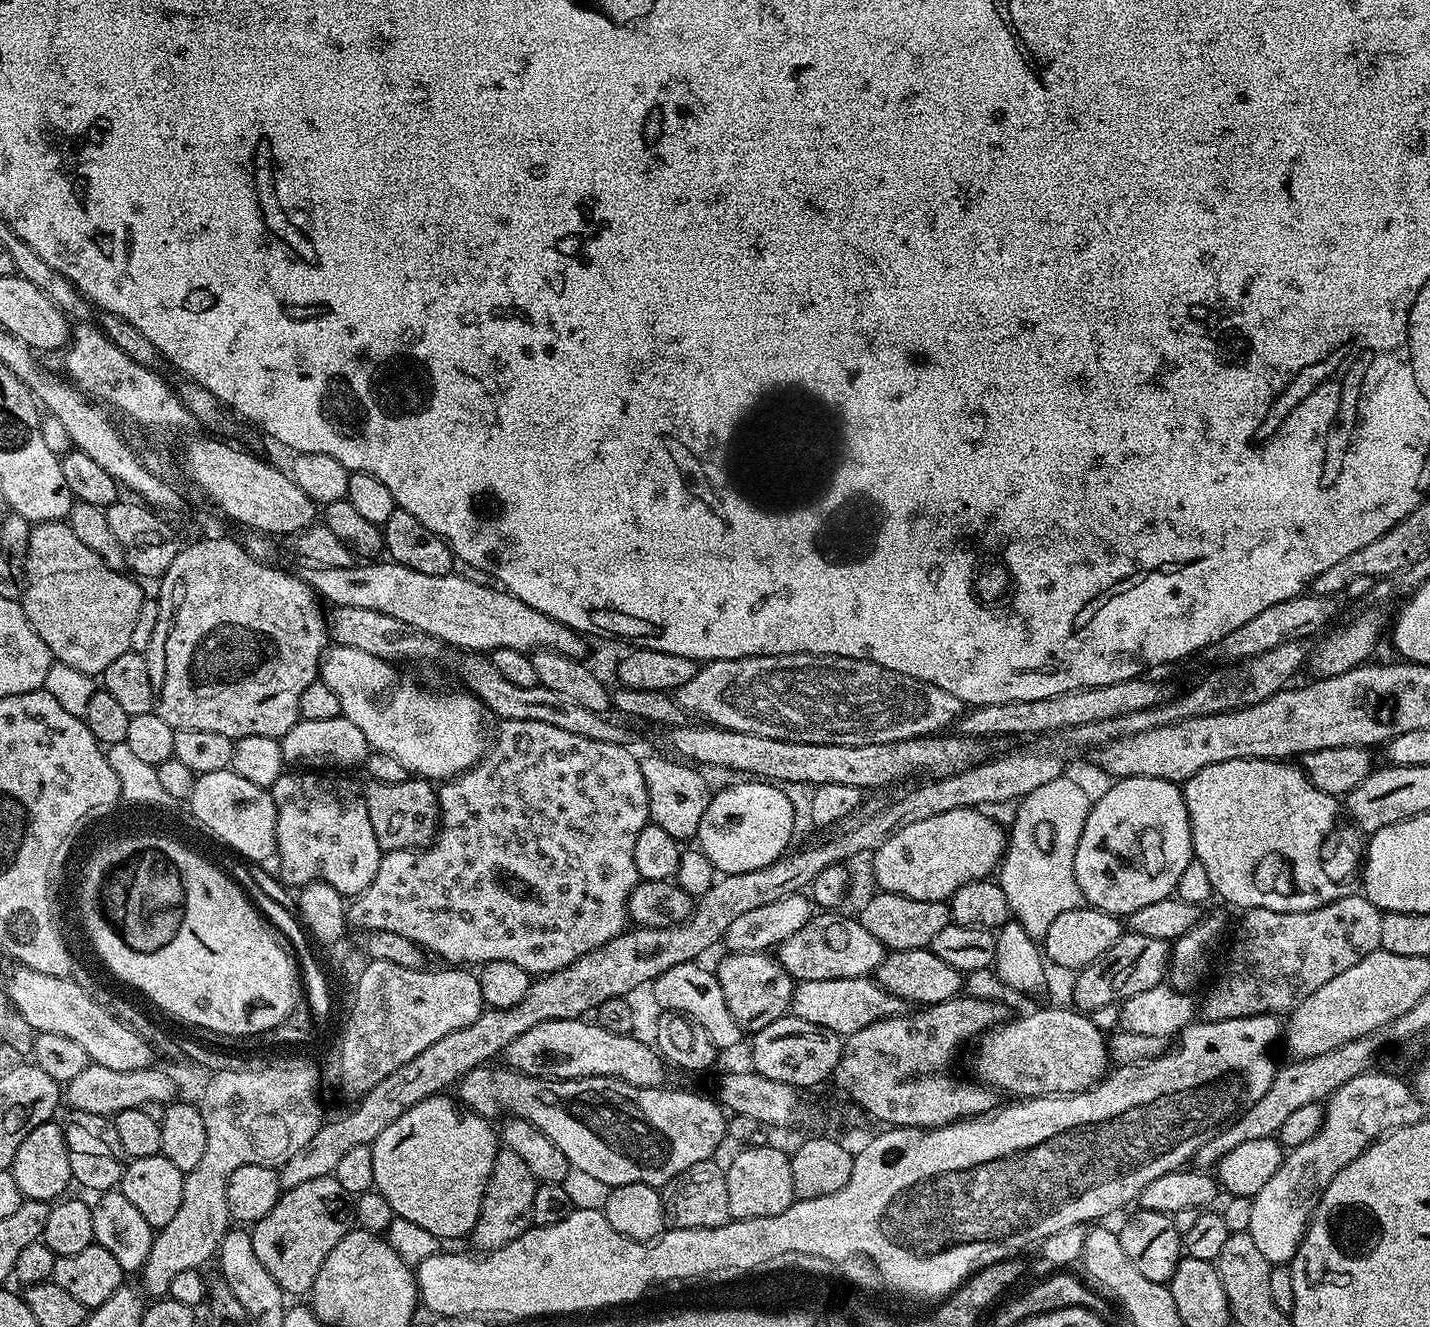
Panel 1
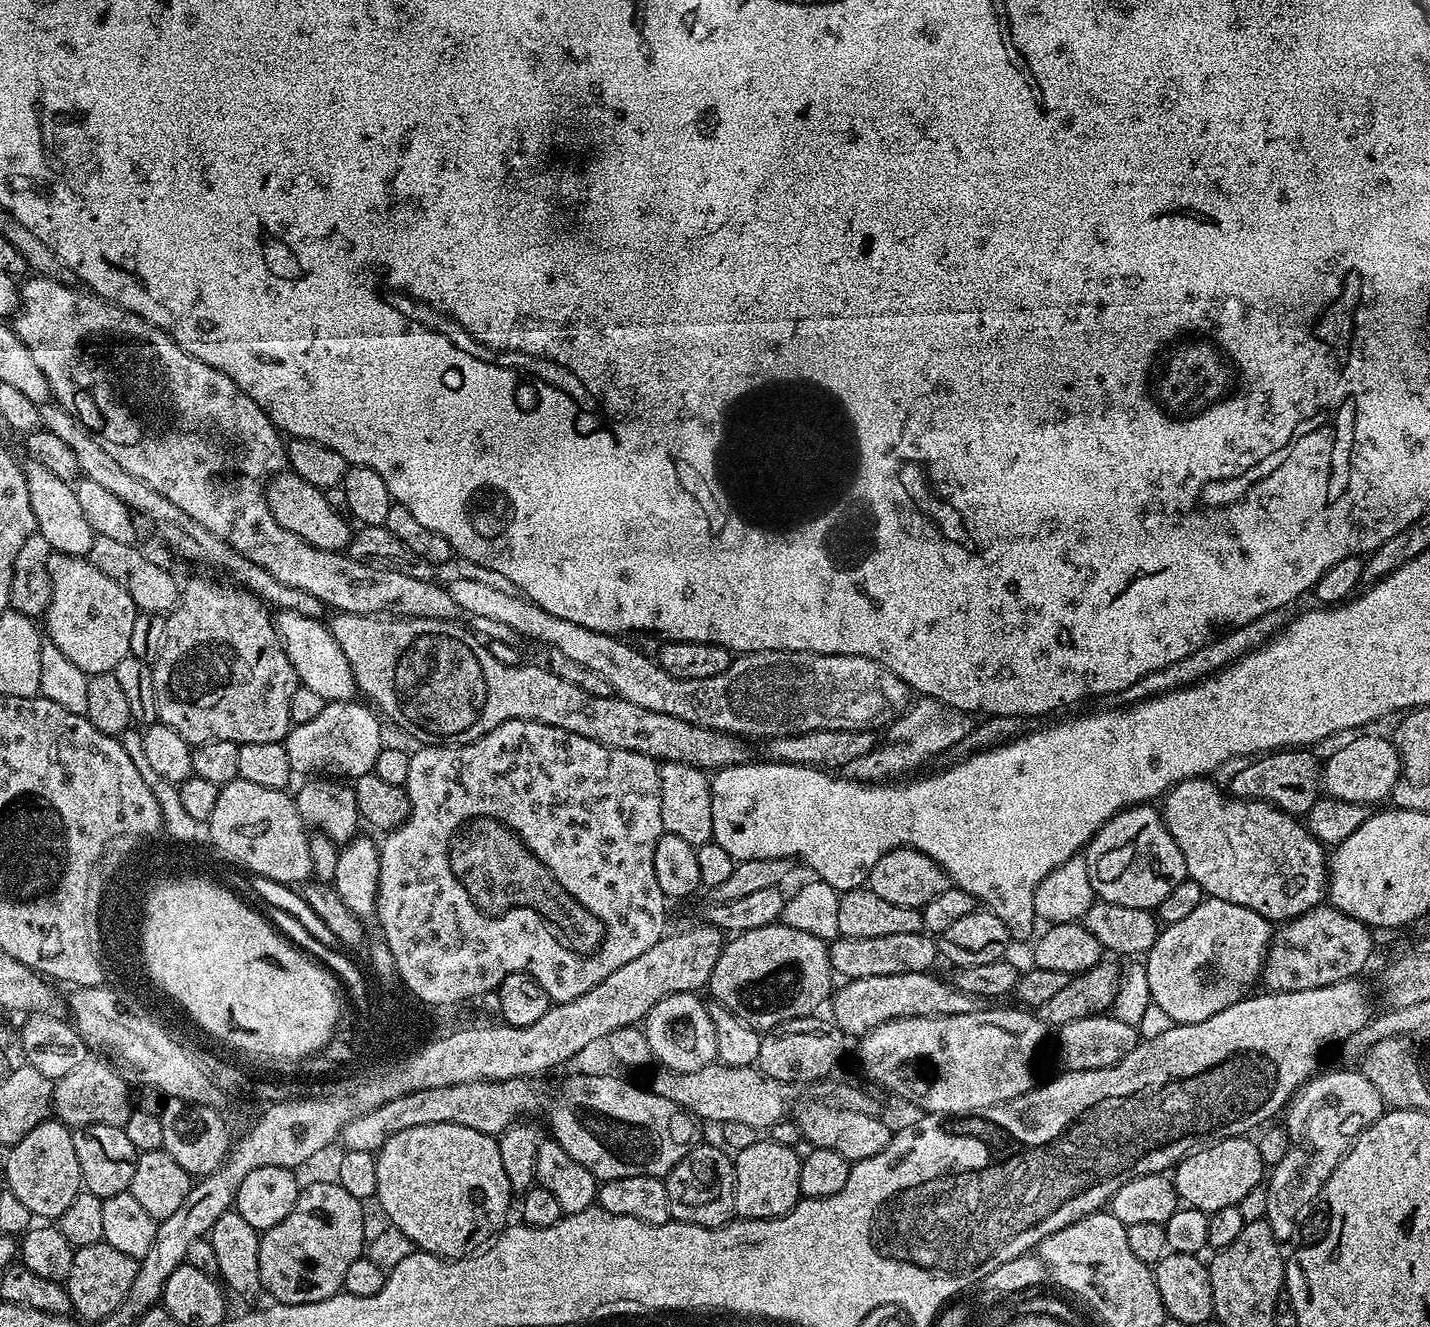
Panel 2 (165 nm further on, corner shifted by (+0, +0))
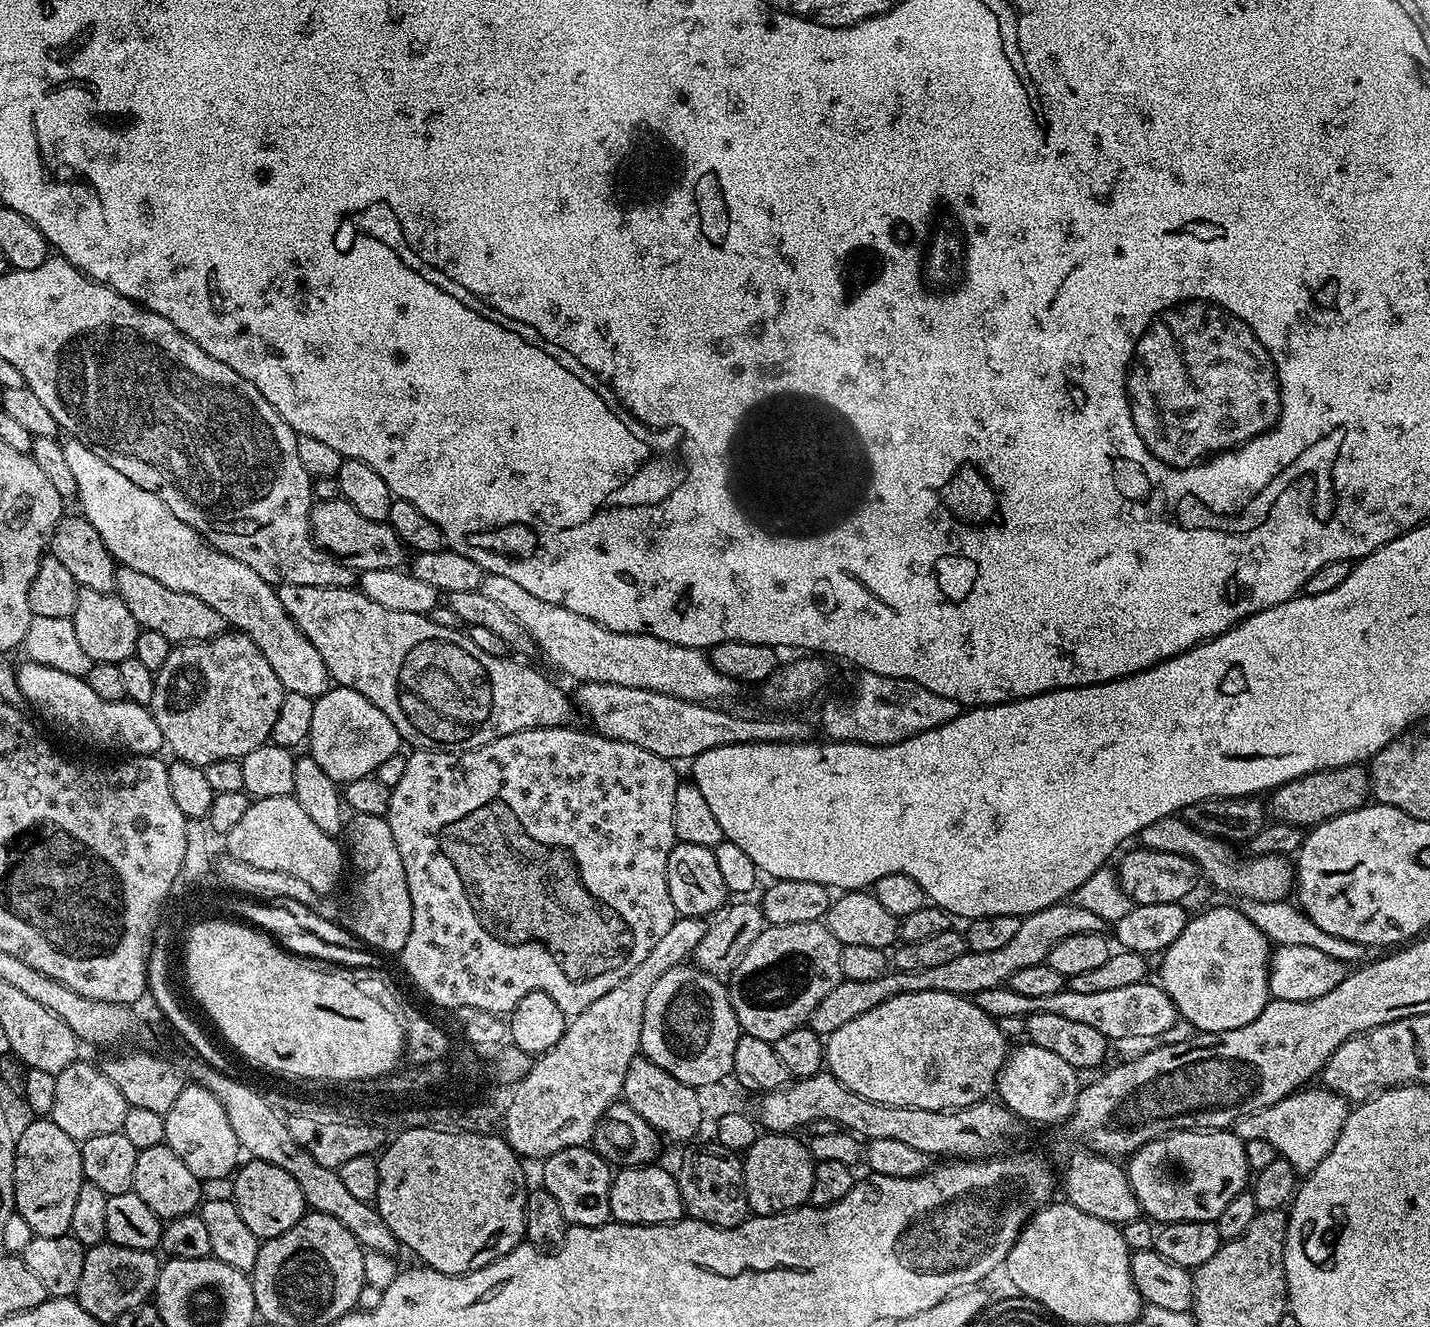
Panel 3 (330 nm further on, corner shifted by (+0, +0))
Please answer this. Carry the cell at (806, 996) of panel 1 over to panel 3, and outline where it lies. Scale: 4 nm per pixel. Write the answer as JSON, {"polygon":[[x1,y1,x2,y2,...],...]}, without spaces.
{"polygon":[[1145,982,1134,986,1121,986,1115,990,1101,990,1094,994,1078,994,1071,986,1065,986,1058,994,1048,994,1046,998,1026,998,1011,988,991,988,982,990,974,998,986,1015,997,1022,1012,1020,1015,1016,1027,1018,1034,1012,1058,1014,1074,1022,1082,1022,1099,1030,1109,1041,1144,1040,1147,1036,1164,1036,1178,1023,1178,1013,1170,994,1159,983]]}

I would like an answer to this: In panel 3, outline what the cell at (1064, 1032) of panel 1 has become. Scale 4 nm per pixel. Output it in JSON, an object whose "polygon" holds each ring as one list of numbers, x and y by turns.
{"polygon":[[903,992,874,1010,838,1026,826,1037,826,1068,842,1086,886,1106,946,1112,989,1099,1010,1053,999,1023,986,1015,975,999,949,992]]}

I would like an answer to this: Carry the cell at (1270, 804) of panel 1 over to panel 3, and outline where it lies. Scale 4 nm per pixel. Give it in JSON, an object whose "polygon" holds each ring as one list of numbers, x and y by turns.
{"polygon":[[1179,815,1158,818,1158,822,1150,822,1146,830,1142,830,1138,837,1139,843,1143,847,1154,850,1155,852,1169,852,1179,856,1187,856,1193,860,1197,869,1201,873,1208,875,1208,880,1216,888,1221,888,1224,892,1237,892,1240,898,1244,900,1257,900,1258,902,1278,902,1279,900,1288,900,1293,895,1296,882,1296,873,1294,864,1286,856,1260,856,1248,858,1244,864,1240,864,1240,856,1235,852,1231,843,1217,840,1215,836,1202,834,1194,826,1190,826]]}

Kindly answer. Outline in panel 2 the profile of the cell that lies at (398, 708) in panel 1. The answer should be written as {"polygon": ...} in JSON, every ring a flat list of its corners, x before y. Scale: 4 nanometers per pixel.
{"polygon":[[280,610,275,613,274,627,280,646,286,658,290,658,290,666,294,666,296,679,303,687,322,694,325,702,350,700,357,695,356,679,350,670,350,662,346,662,342,646,334,642,334,634,327,623]]}

